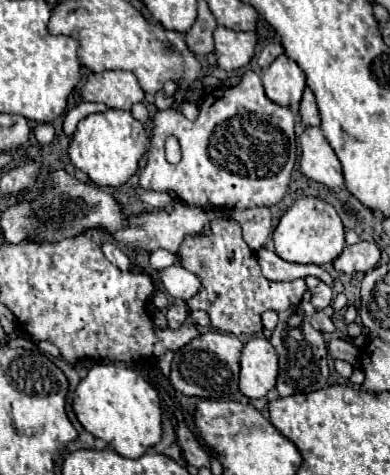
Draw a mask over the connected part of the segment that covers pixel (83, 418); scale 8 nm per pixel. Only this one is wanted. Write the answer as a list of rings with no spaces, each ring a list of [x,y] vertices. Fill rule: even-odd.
[[[95,364],[75,390],[73,410],[87,432],[105,440],[125,458],[139,458],[161,440],[163,410],[159,394],[135,370],[115,364]]]

